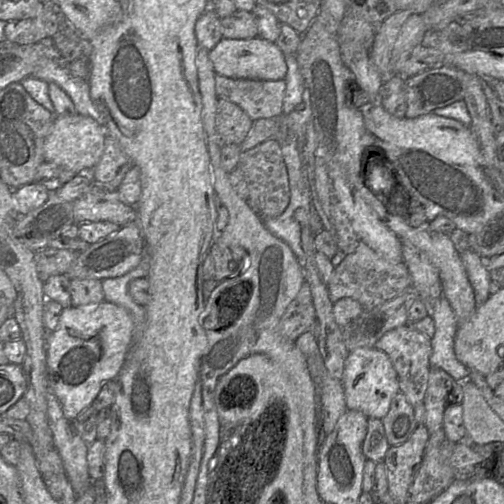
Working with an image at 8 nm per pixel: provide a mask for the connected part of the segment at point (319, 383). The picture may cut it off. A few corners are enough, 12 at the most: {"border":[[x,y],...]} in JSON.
{"border":[[314,334],[295,345],[318,391],[322,431],[348,410],[342,381],[325,368]]}

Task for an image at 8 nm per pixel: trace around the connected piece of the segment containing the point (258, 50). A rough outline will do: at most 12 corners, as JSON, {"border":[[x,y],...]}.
{"border":[[254,37],[222,38],[209,51],[216,74],[285,79],[285,55]]}

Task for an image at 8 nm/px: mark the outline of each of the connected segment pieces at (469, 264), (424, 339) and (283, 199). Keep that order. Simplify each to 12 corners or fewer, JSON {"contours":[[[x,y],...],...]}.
{"contours":[[[471,250],[459,252],[476,306],[490,296],[486,260]],[[409,323],[375,344],[390,358],[399,389],[415,407],[424,401],[431,338]],[[279,141],[242,152],[229,173],[262,219],[281,215],[290,184]]]}

